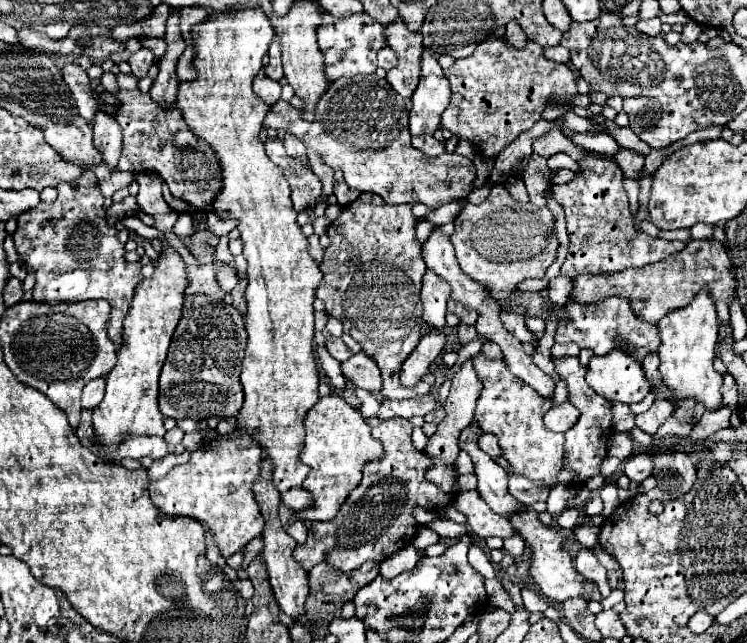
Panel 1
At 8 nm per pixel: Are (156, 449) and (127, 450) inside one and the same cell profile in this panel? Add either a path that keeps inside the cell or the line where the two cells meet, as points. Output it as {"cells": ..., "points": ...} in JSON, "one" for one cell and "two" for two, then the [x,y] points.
{"cells":"one","points":[[156,446]]}

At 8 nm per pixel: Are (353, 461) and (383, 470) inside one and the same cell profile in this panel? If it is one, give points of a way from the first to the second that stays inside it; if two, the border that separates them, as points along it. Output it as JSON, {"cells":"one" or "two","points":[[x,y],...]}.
{"cells":"two","points":[[338,514],[346,497],[362,480],[365,466],[371,462],[378,462],[383,459],[384,446],[381,441],[378,441],[371,434],[371,429]]}

